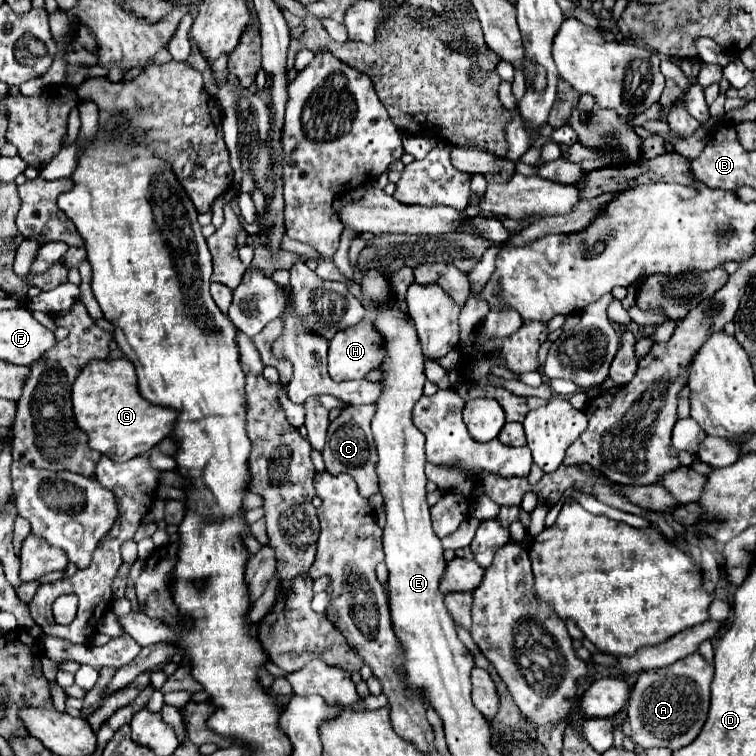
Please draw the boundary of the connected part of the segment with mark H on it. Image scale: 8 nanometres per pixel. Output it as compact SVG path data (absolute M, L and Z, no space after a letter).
M365 316L355 326L339 330L339 334L335 334L335 338L331 340L331 344L329 344L329 376L335 382L365 378L371 370L377 370L383 364L385 356L387 356L385 340L379 334L379 330L375 328L373 318Z

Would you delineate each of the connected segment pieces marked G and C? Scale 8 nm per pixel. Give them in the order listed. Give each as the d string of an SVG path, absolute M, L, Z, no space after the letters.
M129 358L89 362L73 386L73 410L79 428L89 434L89 446L115 462L147 454L173 432L179 416L173 408L163 408L141 398L135 366Z
M375 404L369 406L347 406L341 410L339 418L333 420L333 428L327 432L327 444L323 448L323 460L325 460L325 470L329 474L349 474L359 486L359 494L365 498L373 496L379 492L379 480L375 474L375 464L377 464L377 448L373 442L371 434L371 418L375 414Z

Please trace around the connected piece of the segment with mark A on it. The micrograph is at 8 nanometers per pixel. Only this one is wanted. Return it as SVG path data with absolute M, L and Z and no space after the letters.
M697 652L667 668L643 672L633 684L631 700L627 704L627 720L633 730L633 742L643 750L653 746L679 750L691 744L699 736L709 712L711 680L713 666Z

